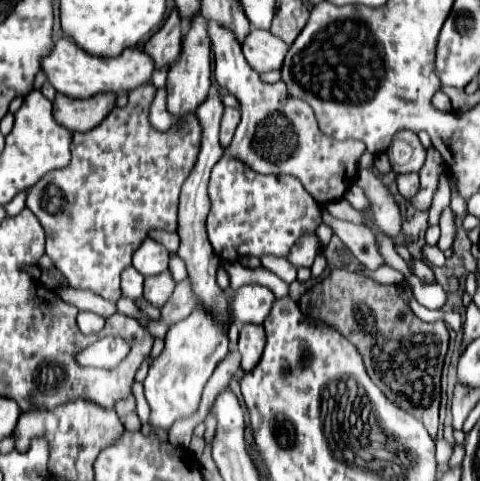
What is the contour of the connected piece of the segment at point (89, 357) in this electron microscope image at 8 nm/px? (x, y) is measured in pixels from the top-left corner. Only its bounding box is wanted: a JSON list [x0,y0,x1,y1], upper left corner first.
[75,336,129,368]

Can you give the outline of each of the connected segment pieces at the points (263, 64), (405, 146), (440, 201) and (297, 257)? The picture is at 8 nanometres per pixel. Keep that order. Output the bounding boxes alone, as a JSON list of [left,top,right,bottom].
[[243,28,289,74],[387,132,425,174],[429,176,451,226],[287,234,321,268]]

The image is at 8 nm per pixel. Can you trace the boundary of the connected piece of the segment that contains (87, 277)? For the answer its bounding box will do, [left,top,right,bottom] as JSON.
[27,84,201,302]

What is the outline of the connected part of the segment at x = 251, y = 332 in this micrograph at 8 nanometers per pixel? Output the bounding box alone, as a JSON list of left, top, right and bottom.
[239,324,265,372]

